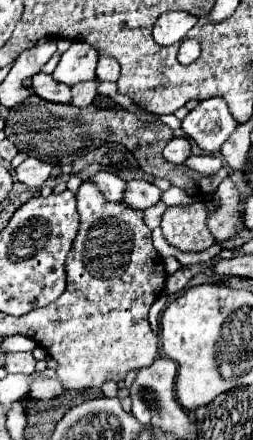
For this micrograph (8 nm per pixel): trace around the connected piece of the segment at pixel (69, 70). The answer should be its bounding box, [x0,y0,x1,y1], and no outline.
[53,41,97,85]

